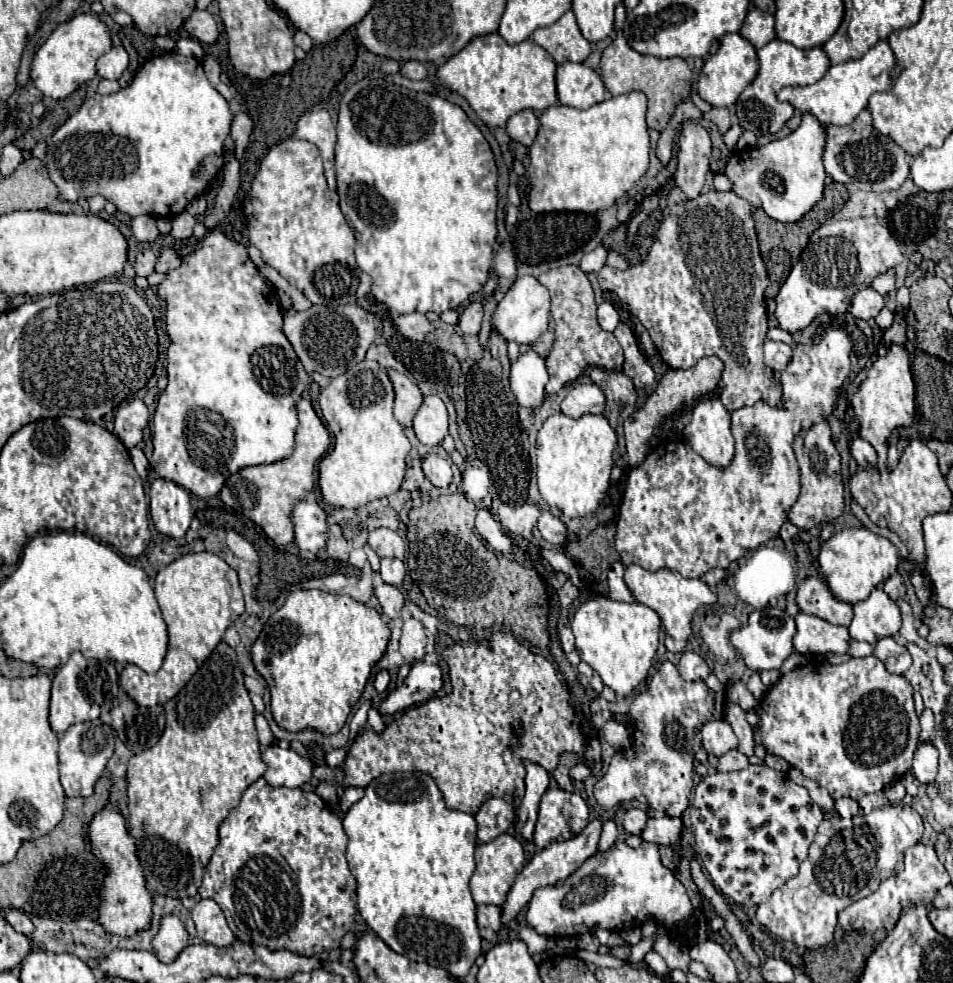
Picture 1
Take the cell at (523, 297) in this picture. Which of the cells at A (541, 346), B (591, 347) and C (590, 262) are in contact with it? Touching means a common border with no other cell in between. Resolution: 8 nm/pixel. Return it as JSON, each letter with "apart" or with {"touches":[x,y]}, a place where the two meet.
{"A":{"touches":[543,332]},"B":{"touches":[548,292]},"C":"apart"}

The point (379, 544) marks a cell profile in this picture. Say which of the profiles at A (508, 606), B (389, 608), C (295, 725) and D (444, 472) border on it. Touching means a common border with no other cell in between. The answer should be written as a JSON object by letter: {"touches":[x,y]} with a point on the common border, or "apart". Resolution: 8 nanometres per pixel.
{"A":{"touches":[406,551]},"B":"apart","C":"apart","D":"apart"}

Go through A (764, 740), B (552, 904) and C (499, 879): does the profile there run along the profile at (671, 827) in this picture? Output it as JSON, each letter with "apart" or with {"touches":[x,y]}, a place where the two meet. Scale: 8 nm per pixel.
{"A":"apart","B":{"touches":[650,842]},"C":"apart"}

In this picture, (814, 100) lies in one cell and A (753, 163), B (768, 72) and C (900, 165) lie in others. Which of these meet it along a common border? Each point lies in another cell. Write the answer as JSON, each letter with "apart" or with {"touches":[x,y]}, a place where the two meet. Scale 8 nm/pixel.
{"A":{"touches":[815,118]},"B":{"touches":[797,85]},"C":{"touches":[848,123]}}

